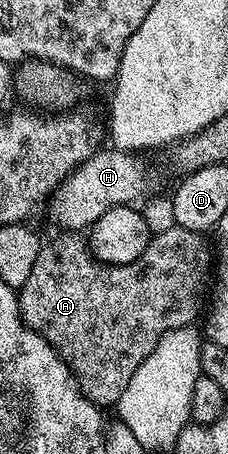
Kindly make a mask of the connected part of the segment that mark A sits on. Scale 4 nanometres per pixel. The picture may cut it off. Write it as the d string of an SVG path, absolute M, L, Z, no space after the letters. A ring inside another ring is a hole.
M175 226L163 233L153 235L147 249L143 249L143 253L135 261L131 261L127 265L115 265L113 267L110 263L100 263L93 256L84 234L64 229L58 230L56 233L58 235L53 235L50 239L46 238L42 242L39 253L35 257L35 265L31 268L31 274L27 276L27 281L19 289L17 300L21 310L21 320L32 331L42 335L60 353L62 361L73 370L73 378L77 381L77 388L85 394L87 399L102 409L112 408L119 401L119 397L123 397L123 389L127 389L135 369L139 369L139 365L143 365L143 361L147 361L147 353L151 353L155 349L155 345L159 345L159 341L166 333L198 322L203 311L203 304L207 299L207 288L211 283L211 247L210 244L209 247L205 244L206 236L202 232Z

